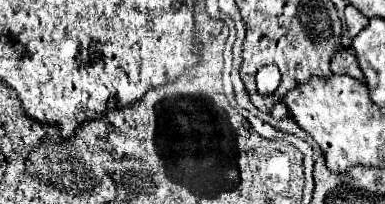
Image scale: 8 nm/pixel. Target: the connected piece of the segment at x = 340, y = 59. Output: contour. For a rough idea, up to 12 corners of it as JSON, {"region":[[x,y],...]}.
{"region":[[346,49],[338,51],[332,61],[332,73],[364,81],[356,57]]}

